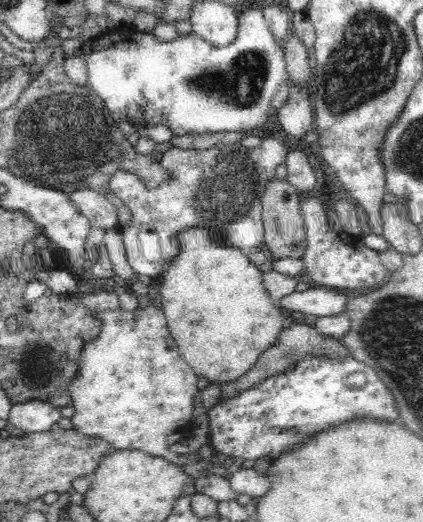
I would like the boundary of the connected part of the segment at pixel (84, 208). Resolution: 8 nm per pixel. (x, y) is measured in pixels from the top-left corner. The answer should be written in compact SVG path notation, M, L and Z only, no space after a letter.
M80 189L70 192L70 200L79 212L89 219L92 226L105 230L120 227L116 207L106 199L104 194Z

